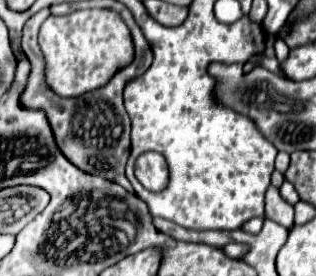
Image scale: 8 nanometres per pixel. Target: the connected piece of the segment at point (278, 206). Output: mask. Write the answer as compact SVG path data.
M271 186L267 190L267 204L265 204L265 218L285 226L285 228L291 228L293 226L293 206L289 202L285 202L281 196L279 196L279 190L275 186Z

